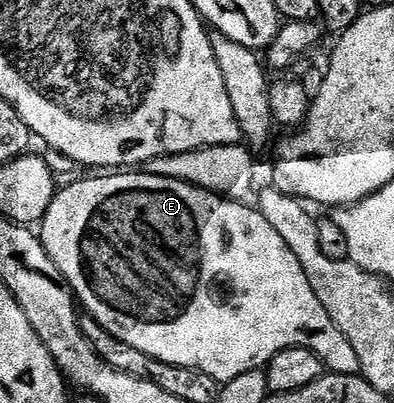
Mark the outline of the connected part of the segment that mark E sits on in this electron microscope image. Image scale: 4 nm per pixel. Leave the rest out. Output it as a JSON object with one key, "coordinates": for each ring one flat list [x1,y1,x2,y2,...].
{"coordinates":[[121,170,116,174,90,176,93,176,90,180,77,180,54,195,45,219,40,221,39,235,47,254,61,271,66,284,73,289,73,295,79,301,80,307,92,316,95,322,99,322,99,326,103,326,107,334,119,338,119,342,127,342,127,346,135,346,135,350,159,362,198,368,218,382,239,378,239,374,247,374,247,370,264,369,269,360,279,354,279,350,288,348,310,348,324,362,330,373,338,372,348,376,360,373,359,358,356,357,351,342,347,342,339,326,331,322,331,314,323,310,323,302,315,298,315,290,311,290,311,282,307,282,307,274,303,274,299,258,291,254,291,246,287,246,287,242,279,238,279,233,272,228,271,222,267,222,267,218,263,218,263,214,258,212,256,207,230,200,187,182,179,182,175,178,152,176,143,170]]}

